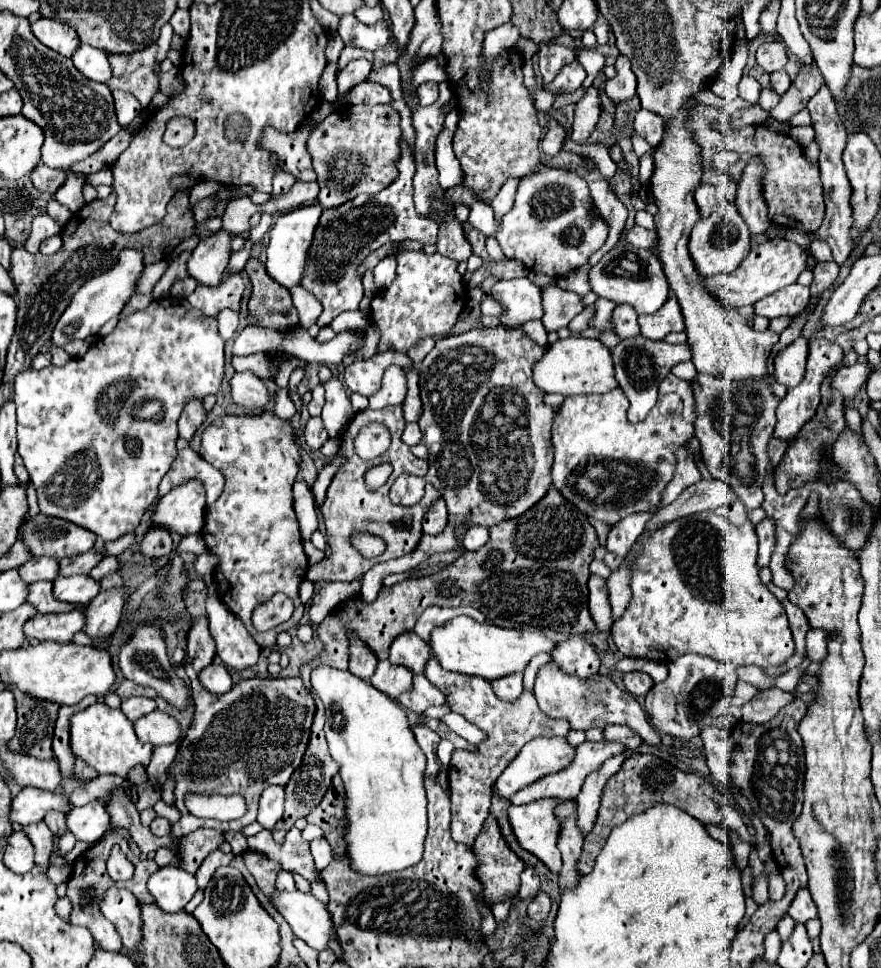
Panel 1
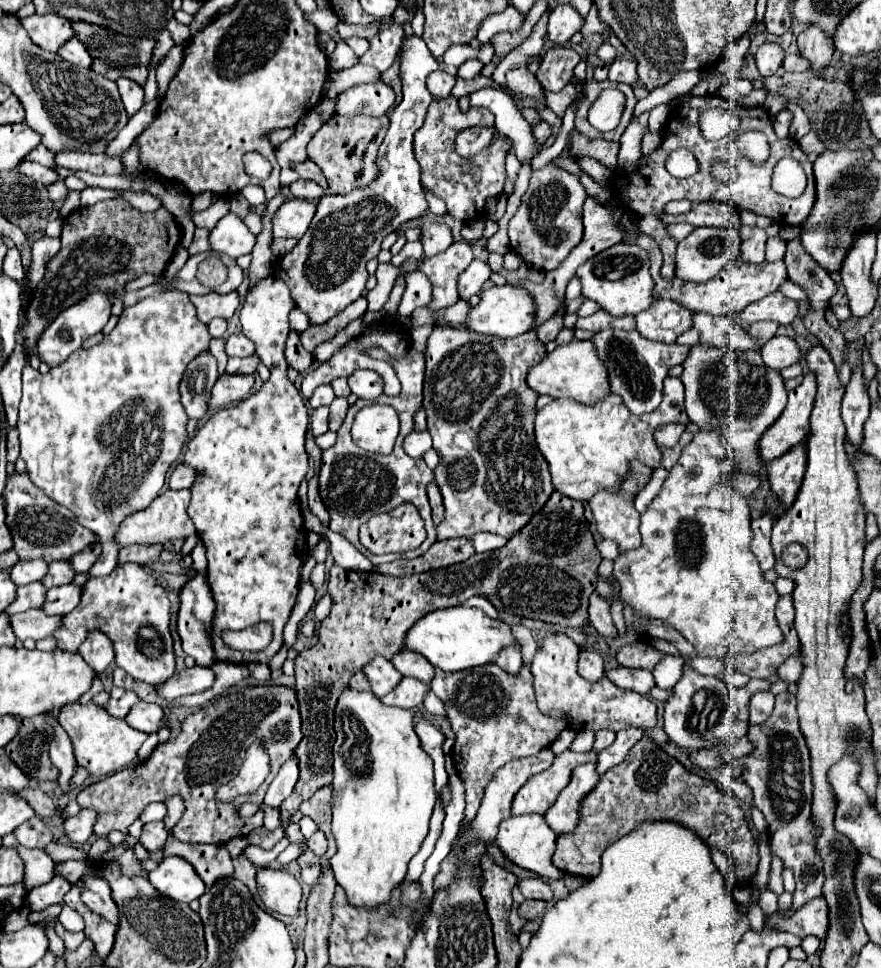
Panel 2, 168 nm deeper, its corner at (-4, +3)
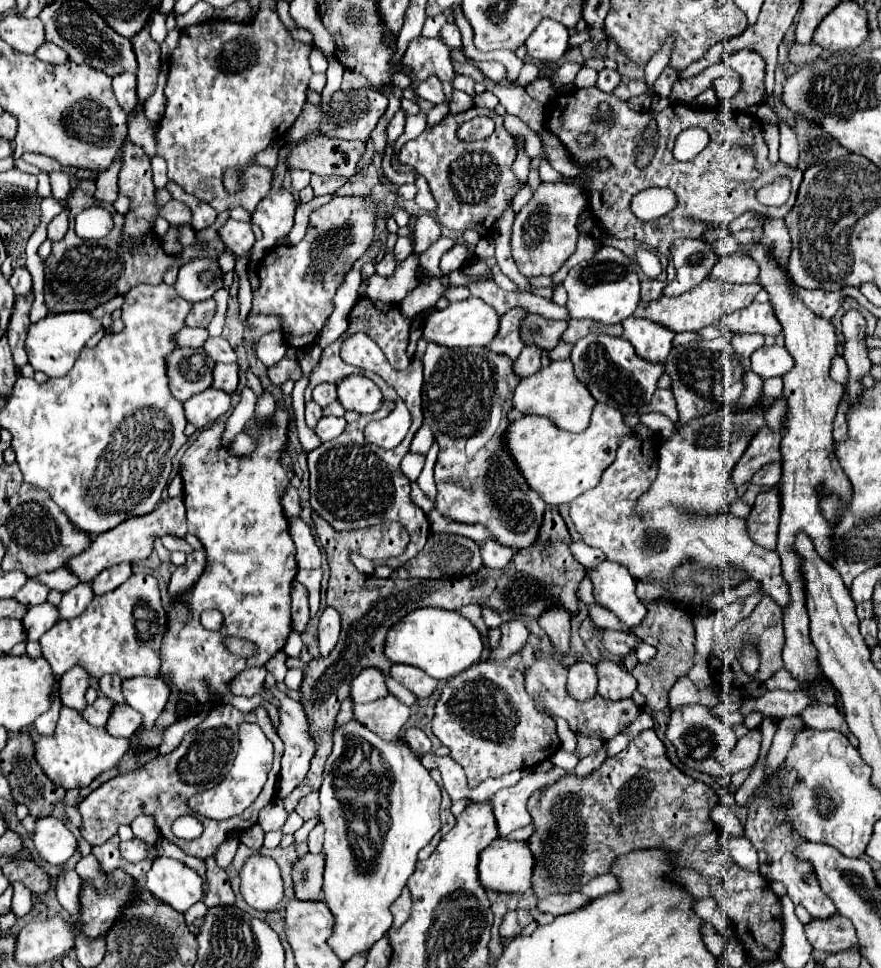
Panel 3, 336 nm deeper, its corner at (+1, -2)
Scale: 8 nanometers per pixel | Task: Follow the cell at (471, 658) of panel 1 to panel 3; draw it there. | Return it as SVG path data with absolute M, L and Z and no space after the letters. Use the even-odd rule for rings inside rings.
M421 607L419 611L411 611L411 615L405 615L387 633L385 655L391 663L413 665L435 679L449 679L481 659L481 635L457 611Z

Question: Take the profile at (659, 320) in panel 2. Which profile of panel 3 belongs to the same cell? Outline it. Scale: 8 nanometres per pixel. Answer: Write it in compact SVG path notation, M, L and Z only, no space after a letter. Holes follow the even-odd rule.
M627 317L623 321L623 339L627 339L639 357L645 361L661 363L669 355L673 347L675 333L663 325L657 325L649 319L635 319Z

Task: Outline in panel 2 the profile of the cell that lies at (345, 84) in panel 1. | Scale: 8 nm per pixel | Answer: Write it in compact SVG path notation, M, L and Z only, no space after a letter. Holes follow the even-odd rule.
M382 20L380 34L376 38L372 38L370 50L360 58L360 62L376 66L380 72L388 70L392 66L396 54L400 52L402 36L404 36L402 24L392 24L390 20Z

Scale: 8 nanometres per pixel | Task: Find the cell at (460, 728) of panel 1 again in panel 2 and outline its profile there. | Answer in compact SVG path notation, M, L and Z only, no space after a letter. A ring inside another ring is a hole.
M428 692L428 694L426 694L426 698L424 698L424 708L426 708L430 714L434 714L434 716L442 716L442 718L446 718L444 704L440 702L438 696L434 696L434 692Z

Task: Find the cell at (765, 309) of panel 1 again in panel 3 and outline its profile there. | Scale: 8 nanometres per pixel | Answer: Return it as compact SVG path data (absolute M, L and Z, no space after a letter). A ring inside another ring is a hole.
M751 303L725 317L729 331L733 333L759 333L759 335L779 335L781 323L775 319L773 307L769 303Z

